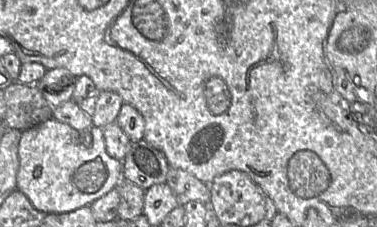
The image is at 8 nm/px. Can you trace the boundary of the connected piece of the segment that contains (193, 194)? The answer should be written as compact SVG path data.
M169 167L166 175L166 183L176 195L180 204L185 204L189 201L199 201L209 206L209 185L189 172Z

